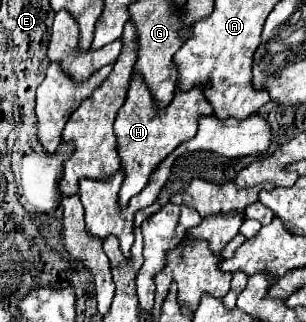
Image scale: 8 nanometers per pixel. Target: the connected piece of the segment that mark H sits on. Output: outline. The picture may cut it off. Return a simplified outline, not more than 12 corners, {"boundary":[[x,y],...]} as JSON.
{"boundary":[[132,74],[114,122],[126,178],[120,200],[148,184],[176,146],[212,114],[204,86],[178,90],[158,108]]}

